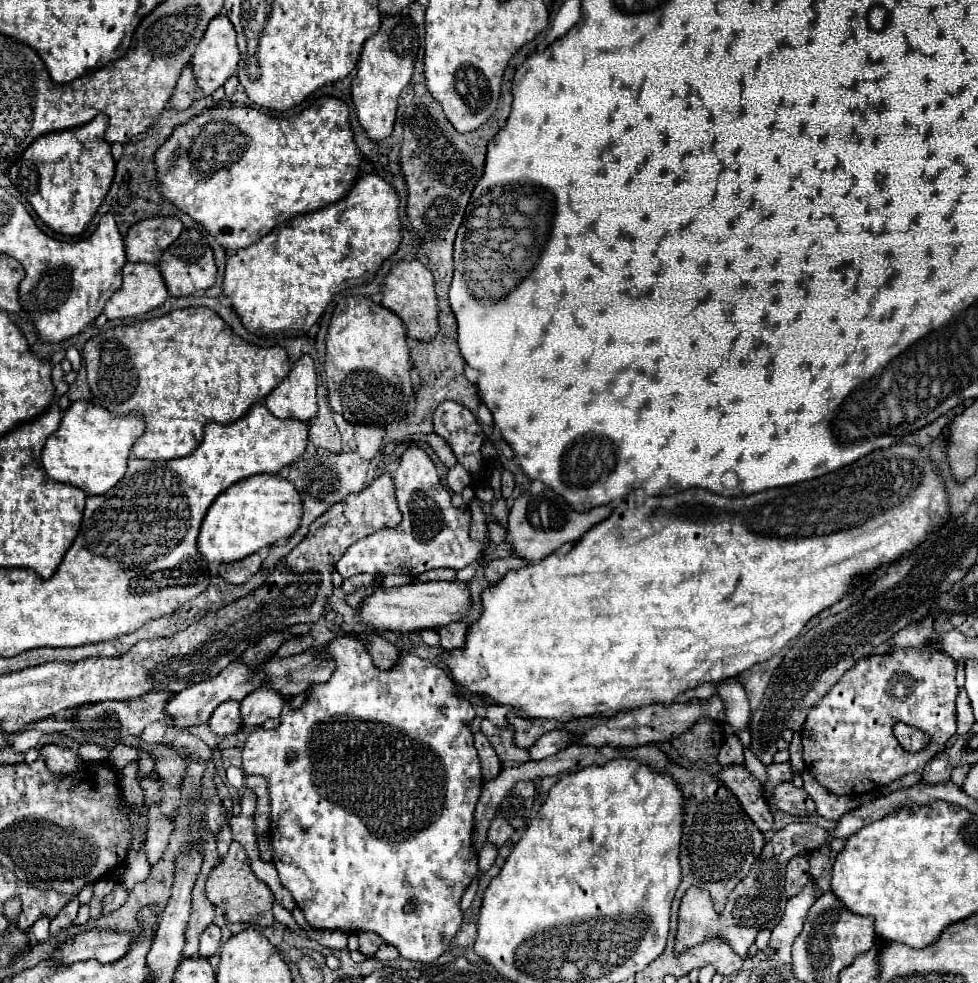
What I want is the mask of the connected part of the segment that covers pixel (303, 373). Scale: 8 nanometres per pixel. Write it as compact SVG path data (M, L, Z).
M302 356L290 374L266 396L264 404L276 418L308 422L316 416L316 370L310 356Z

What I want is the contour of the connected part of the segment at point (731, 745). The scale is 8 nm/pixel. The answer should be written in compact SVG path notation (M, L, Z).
M728 736L722 746L722 766L744 766L744 748L738 740L738 736Z

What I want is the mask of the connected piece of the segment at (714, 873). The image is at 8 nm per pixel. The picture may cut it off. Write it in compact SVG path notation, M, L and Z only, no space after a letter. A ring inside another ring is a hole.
M652 744L642 746L642 762L646 762L654 772L672 776L684 794L684 824L680 842L682 882L672 902L672 916L678 918L680 900L690 886L702 886L702 890L708 890L714 910L724 910L728 894L738 882L742 882L742 878L746 878L754 860L762 852L764 834L754 826L738 800L716 780L714 774L680 768L678 764L672 764L658 746Z

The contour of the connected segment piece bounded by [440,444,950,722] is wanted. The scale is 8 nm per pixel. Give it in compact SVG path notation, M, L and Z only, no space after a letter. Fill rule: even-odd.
M896 444L896 446L890 446L890 448L884 448L884 450L874 450L870 452L868 456L860 458L858 462L850 464L850 466L844 466L836 472L830 472L826 476L820 476L820 478L814 478L814 480L806 480L806 482L800 482L800 484L794 484L794 486L784 486L784 488L774 488L774 490L764 490L764 492L758 492L758 494L750 494L750 496L720 496L720 494L712 494L708 490L702 490L702 488L694 488L694 490L684 490L684 492L676 492L672 496L646 496L642 490L634 490L630 492L618 506L614 506L612 514L608 518L604 518L602 522L598 522L596 526L592 526L578 542L568 542L564 546L560 546L556 552L552 552L550 556L546 556L544 560L540 562L532 562L532 564L526 564L518 570L510 570L500 582L484 588L482 592L482 612L478 616L478 620L474 620L468 630L466 630L466 642L462 648L454 648L454 650L444 650L440 654L440 660L446 664L450 676L454 682L458 682L462 688L466 688L468 692L472 694L478 694L478 696L484 696L484 698L490 698L494 704L498 706L508 706L512 708L514 712L522 712L526 720L538 720L538 718L544 718L544 720L556 720L556 722L572 722L572 720L578 720L578 718L586 718L586 716L592 716L594 712L608 712L608 710L630 710L630 708L640 708L640 706L656 706L656 704L674 704L674 700L688 692L688 690L694 690L696 686L700 684L706 684L706 682L722 682L726 678L732 678L732 676L738 676L740 672L748 670L750 666L754 666L756 662L764 662L768 658L772 658L774 654L778 654L786 642L790 642L792 638L796 638L802 630L802 626L812 618L816 616L818 612L822 612L824 608L832 606L834 602L838 602L852 586L852 582L862 576L862 574L870 574L872 570L876 570L878 566L884 566L884 564L890 564L894 560L898 560L902 554L906 552L914 552L914 548L922 542L922 538L926 538L930 532L936 532L942 524L944 524L944 518L950 518L948 516L948 500L946 500L946 492L944 492L944 486L934 470L934 464L928 460L928 458L922 458L920 456L920 448L918 446L908 446L908 444Z

